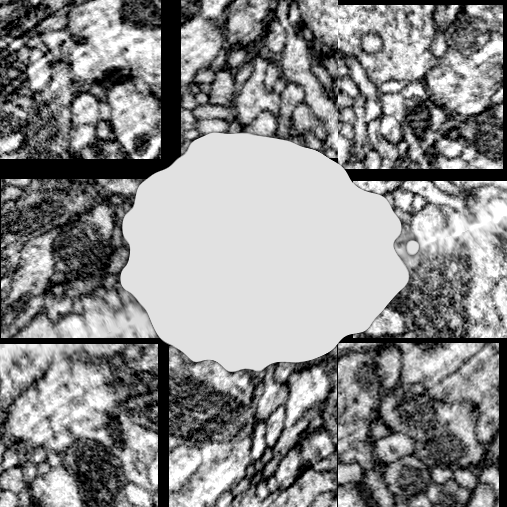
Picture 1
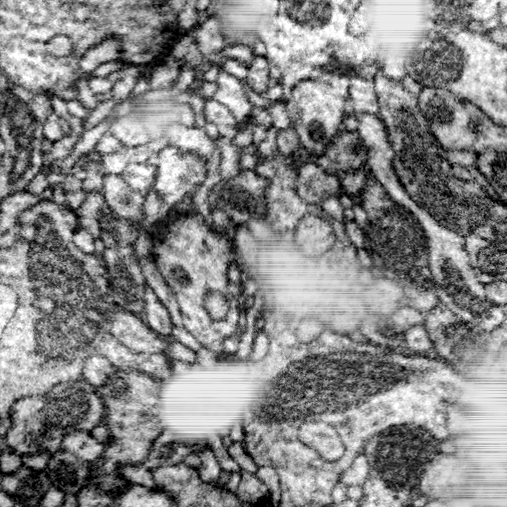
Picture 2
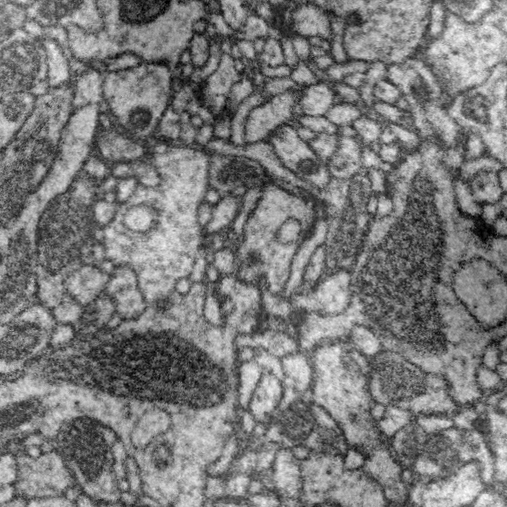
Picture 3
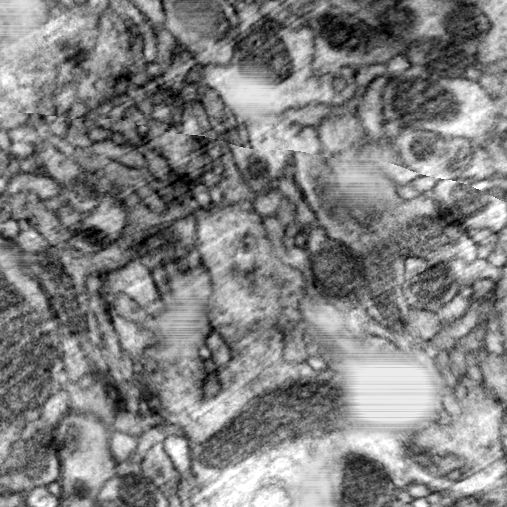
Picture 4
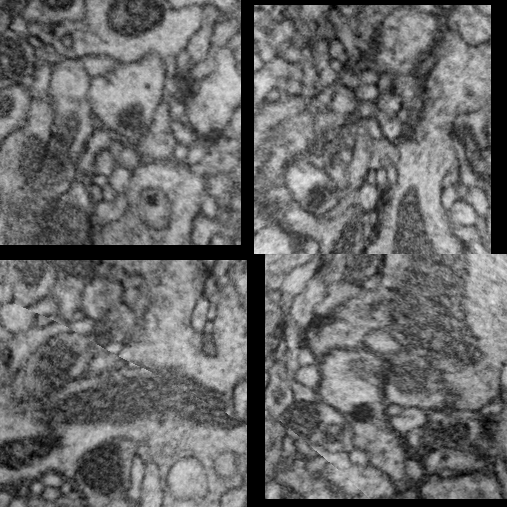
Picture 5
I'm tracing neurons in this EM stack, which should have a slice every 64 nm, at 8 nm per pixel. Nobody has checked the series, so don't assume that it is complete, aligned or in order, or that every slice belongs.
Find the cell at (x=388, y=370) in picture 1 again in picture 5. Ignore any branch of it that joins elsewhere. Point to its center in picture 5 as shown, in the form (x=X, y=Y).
(x=380, y=342)

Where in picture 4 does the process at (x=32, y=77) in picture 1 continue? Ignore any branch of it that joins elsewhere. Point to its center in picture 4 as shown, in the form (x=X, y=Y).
(x=369, y=111)

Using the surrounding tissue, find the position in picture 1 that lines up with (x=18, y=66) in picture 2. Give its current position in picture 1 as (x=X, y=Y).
(x=412, y=63)

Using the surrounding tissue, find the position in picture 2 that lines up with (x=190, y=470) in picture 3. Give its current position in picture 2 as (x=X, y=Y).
(x=283, y=476)

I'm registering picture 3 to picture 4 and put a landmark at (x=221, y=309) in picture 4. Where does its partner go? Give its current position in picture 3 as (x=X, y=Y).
(x=190, y=235)

